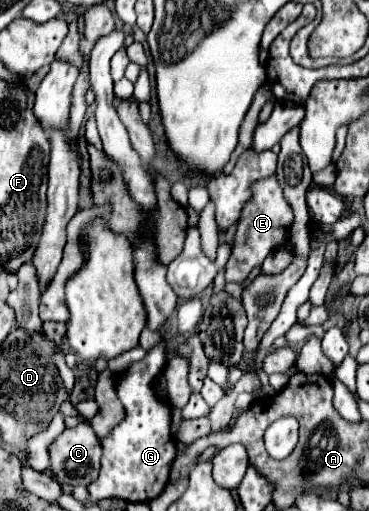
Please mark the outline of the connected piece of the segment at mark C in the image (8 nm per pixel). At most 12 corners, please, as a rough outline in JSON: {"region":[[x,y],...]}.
{"region":[[88,423],[50,445],[58,483],[88,485],[100,471],[100,439]]}

